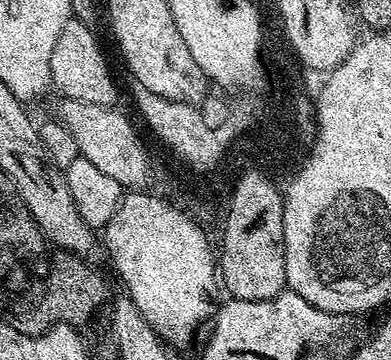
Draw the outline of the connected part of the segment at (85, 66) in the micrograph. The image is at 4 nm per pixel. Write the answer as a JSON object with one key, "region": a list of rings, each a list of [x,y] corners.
{"region":[[[69,20],[66,28],[60,30],[58,41],[50,52],[51,85],[56,86],[60,96],[82,100],[86,104],[115,107],[116,82],[112,79],[112,70],[100,51],[100,42],[96,39],[97,31],[86,24]]]}

